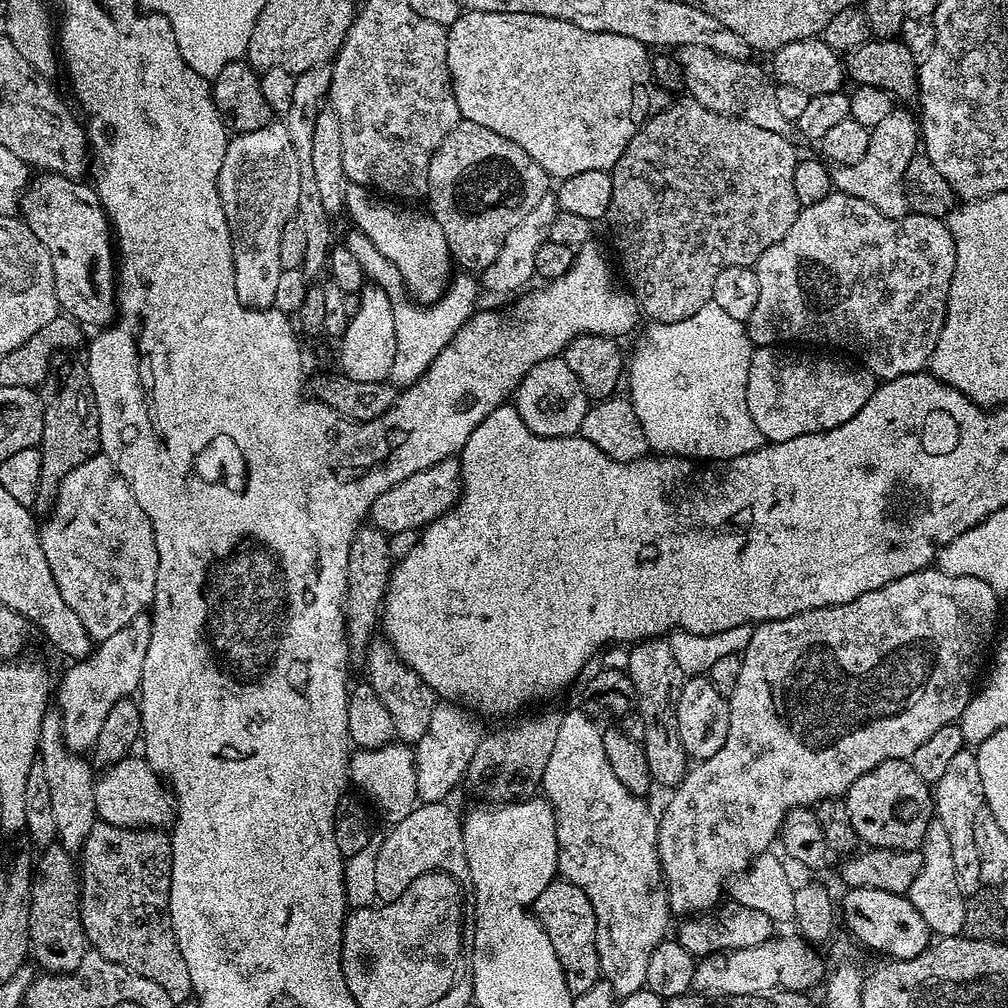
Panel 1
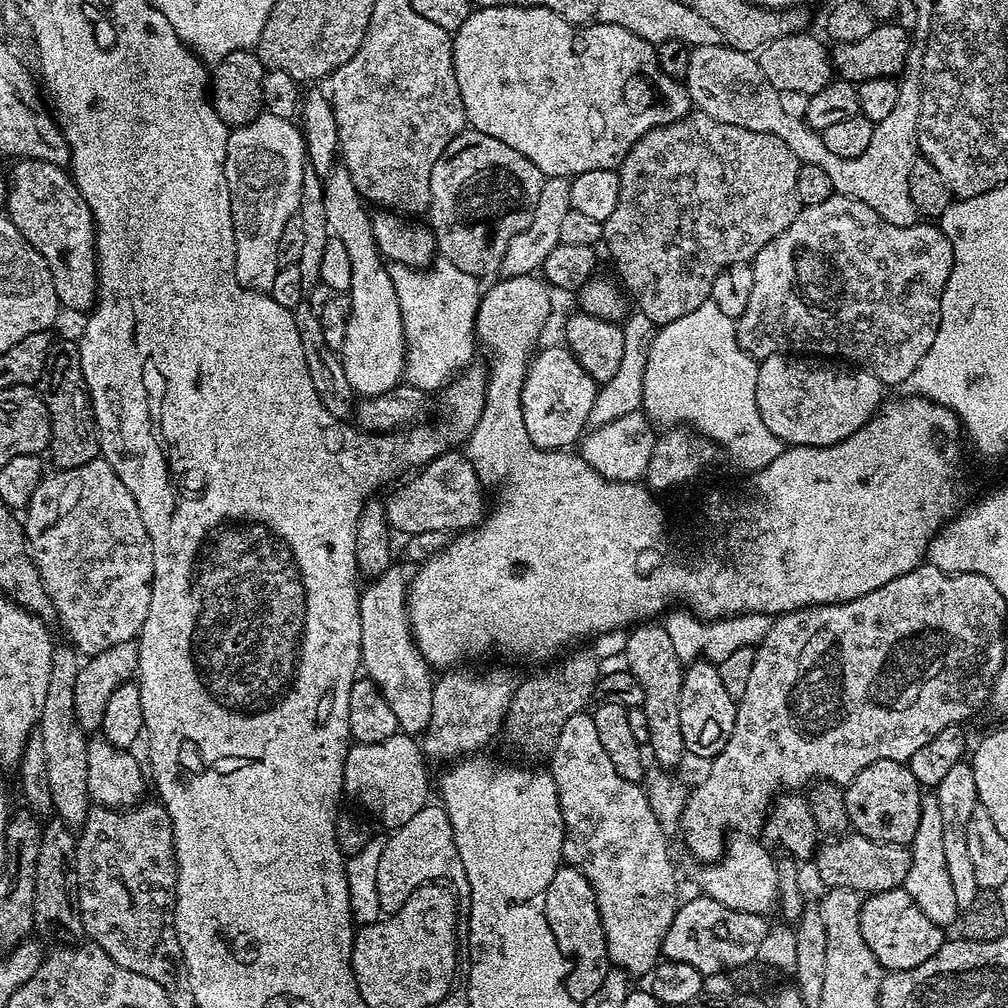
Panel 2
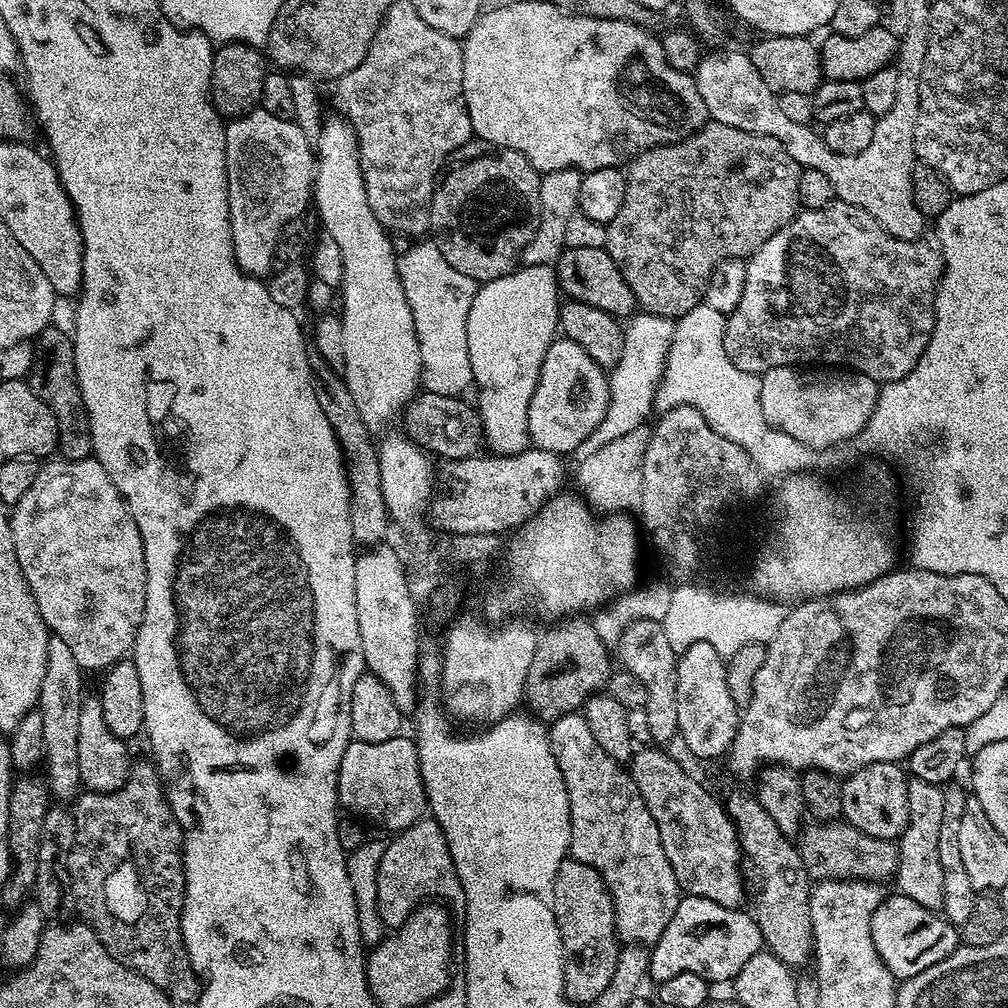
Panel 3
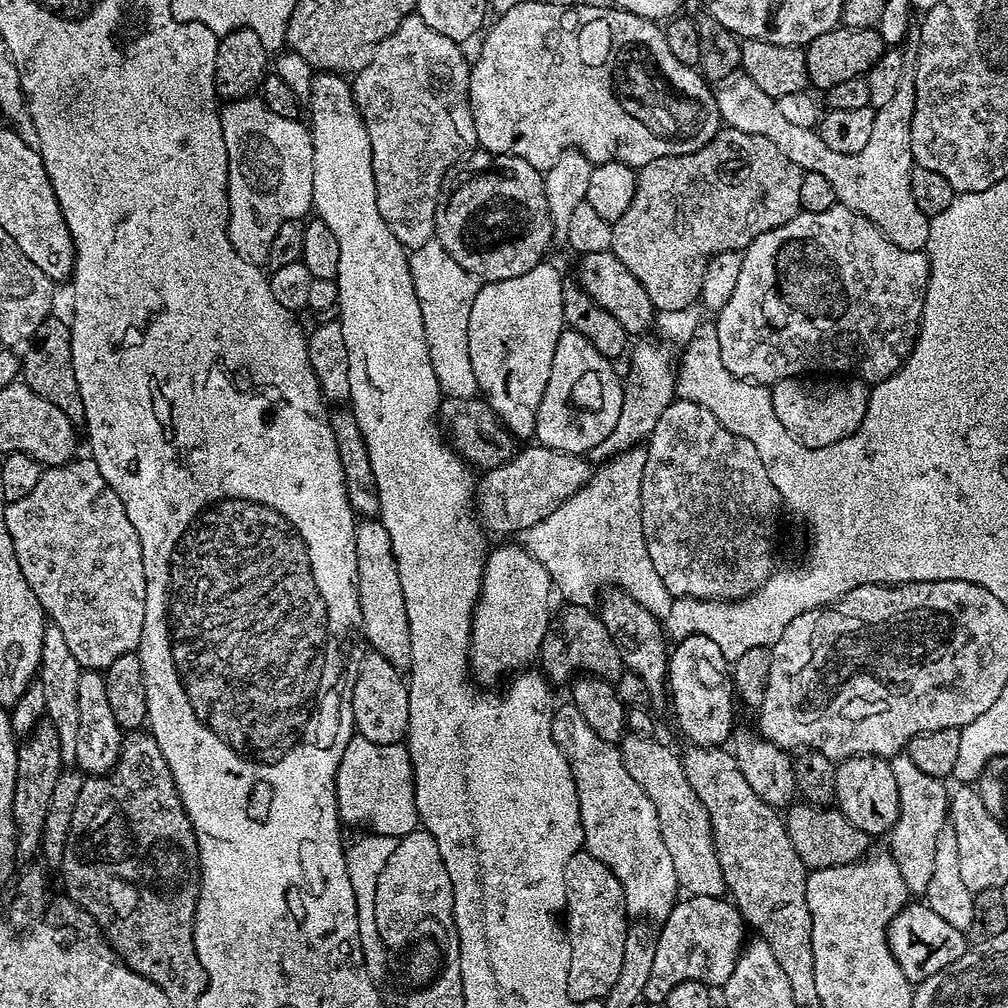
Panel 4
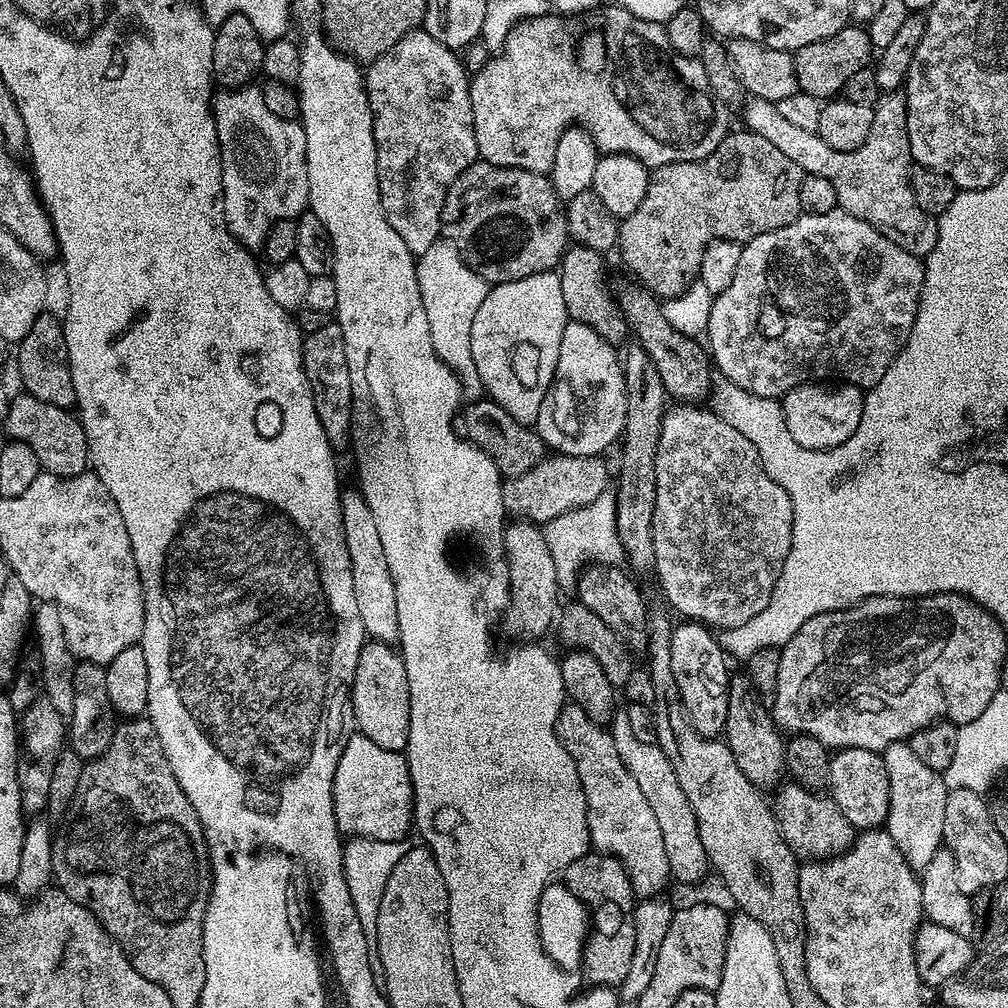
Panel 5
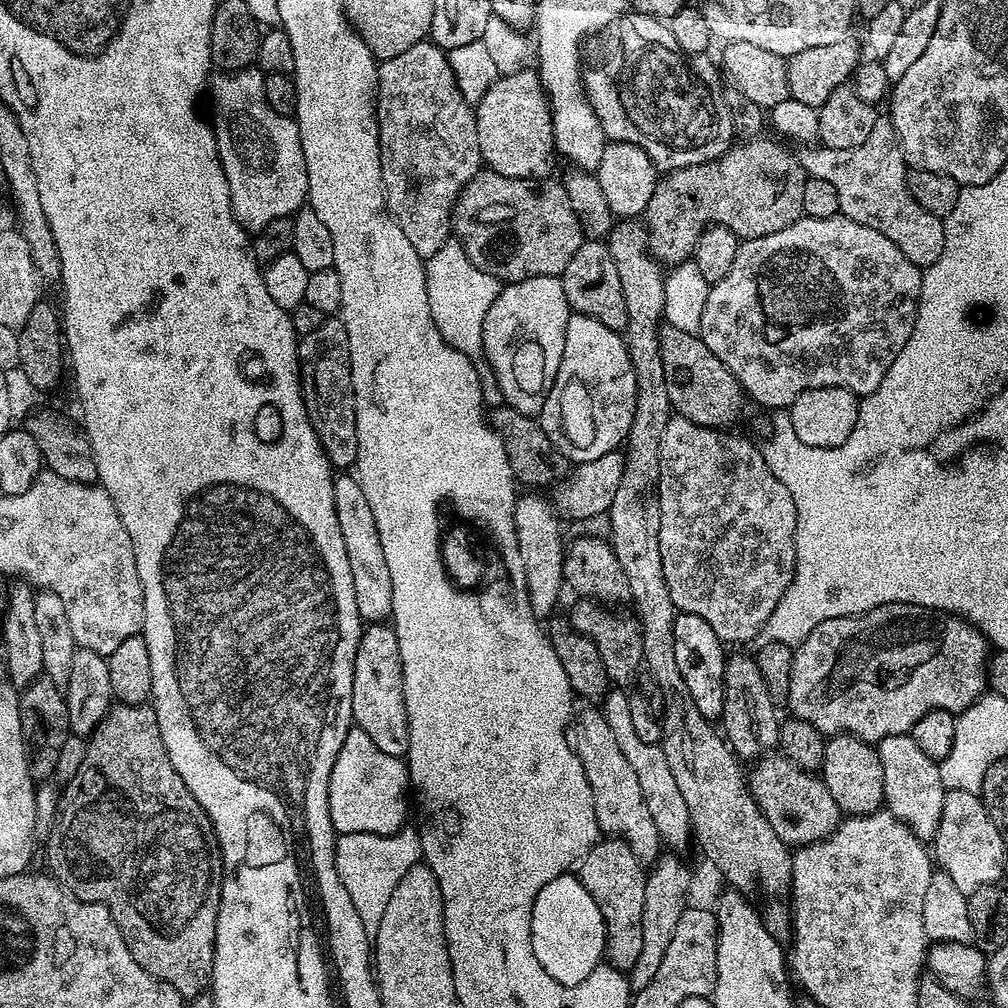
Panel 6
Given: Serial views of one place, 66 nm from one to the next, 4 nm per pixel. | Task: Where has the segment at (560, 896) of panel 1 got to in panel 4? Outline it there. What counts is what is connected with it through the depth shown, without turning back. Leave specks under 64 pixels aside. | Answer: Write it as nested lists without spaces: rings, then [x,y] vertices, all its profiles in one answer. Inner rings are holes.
[[[583,850],[576,852],[574,858],[566,862],[562,889],[562,928],[566,933],[566,959],[568,961],[566,990],[568,997],[574,1002],[603,1001],[604,997],[610,994],[610,990],[614,990],[614,982],[618,982],[618,974],[622,974],[622,958],[626,951],[629,923],[630,917],[626,910],[622,882],[614,878],[606,862],[598,862],[598,858],[594,858]]]

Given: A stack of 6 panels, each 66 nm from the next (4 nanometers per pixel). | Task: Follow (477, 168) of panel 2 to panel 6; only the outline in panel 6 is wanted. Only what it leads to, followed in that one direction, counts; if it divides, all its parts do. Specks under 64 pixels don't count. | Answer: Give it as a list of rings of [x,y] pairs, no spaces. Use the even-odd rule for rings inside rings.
[[[481,170],[470,183],[460,192],[460,197],[456,199],[456,204],[452,208],[451,231],[454,233],[455,239],[466,250],[466,254],[470,258],[470,262],[474,262],[474,266],[478,266],[478,270],[486,270],[486,274],[490,274],[496,280],[516,284],[520,280],[526,278],[538,278],[539,276],[561,276],[566,270],[566,265],[570,262],[570,258],[574,258],[574,254],[578,254],[578,246],[582,246],[586,239],[582,226],[578,222],[578,218],[574,214],[574,206],[570,206],[570,198],[566,194],[563,183],[557,182],[555,179],[545,178],[539,182],[535,180],[519,180],[518,178],[506,178],[502,174],[491,170]]]

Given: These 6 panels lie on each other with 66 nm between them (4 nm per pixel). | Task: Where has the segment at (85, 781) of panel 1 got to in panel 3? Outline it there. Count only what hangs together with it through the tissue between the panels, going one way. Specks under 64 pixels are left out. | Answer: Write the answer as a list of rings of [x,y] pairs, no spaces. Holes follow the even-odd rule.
[[[49,635],[46,646],[46,678],[42,678],[38,710],[42,714],[43,763],[46,768],[48,764],[48,790],[60,802],[75,801],[82,791],[78,774],[78,714],[86,695],[84,676],[70,646],[66,646],[62,638]]]

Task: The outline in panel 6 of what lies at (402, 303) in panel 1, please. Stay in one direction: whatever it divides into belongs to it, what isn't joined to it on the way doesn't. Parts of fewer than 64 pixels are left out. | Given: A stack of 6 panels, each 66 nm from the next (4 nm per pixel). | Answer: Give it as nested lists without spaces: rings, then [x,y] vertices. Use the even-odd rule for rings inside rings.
[[[450,238],[438,254],[424,260],[424,273],[428,279],[428,301],[434,322],[442,338],[456,350],[473,358],[484,351],[482,326],[494,298],[498,298],[502,284],[486,270],[478,270],[466,254],[459,240]]]

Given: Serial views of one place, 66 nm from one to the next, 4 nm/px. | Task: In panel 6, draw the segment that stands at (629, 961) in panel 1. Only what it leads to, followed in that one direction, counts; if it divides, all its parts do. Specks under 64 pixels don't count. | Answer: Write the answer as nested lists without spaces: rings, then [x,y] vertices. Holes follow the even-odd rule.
[[[583,698],[577,699],[568,718],[566,731],[569,746],[576,751],[586,770],[586,778],[594,797],[596,821],[601,833],[624,840],[641,861],[655,861],[662,852],[658,826],[654,826],[650,810],[646,810],[646,802],[642,798],[642,789],[638,786],[634,768],[618,750],[618,742],[614,742],[614,734],[610,734],[610,726],[606,726],[603,711],[595,703]]]

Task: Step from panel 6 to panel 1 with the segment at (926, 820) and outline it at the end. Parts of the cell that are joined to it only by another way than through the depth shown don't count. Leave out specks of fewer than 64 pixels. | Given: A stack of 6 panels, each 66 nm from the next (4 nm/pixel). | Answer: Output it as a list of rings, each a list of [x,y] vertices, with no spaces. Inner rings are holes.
[[[934,818],[930,822],[926,838],[918,851],[922,858],[922,870],[918,878],[914,878],[906,894],[908,901],[912,903],[914,910],[918,910],[918,914],[922,914],[929,933],[937,937],[959,936],[963,933],[966,922],[964,905],[966,897],[962,894],[962,890],[958,890],[958,878],[954,874],[954,858],[950,851],[950,837],[946,834],[946,826],[942,826],[940,820]]]

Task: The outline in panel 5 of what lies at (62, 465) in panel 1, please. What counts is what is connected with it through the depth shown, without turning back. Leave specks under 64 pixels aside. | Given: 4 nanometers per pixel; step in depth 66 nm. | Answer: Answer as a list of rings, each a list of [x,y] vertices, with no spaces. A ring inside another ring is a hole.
[[[48,310],[41,312],[40,317],[34,322],[30,334],[26,334],[18,341],[17,348],[20,349],[17,352],[15,349],[14,360],[16,356],[16,364],[20,367],[20,380],[24,383],[23,391],[27,395],[36,399],[48,400],[54,406],[71,409],[76,402],[76,391],[74,390],[74,382],[68,365],[68,347],[64,337],[64,325],[59,315],[51,316],[50,312]]]

